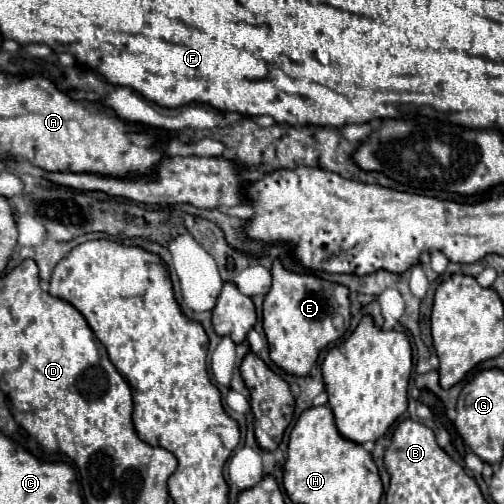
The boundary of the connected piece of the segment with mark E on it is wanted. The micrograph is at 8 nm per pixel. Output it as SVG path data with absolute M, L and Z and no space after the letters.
M280 261L272 265L272 287L264 297L262 325L270 345L270 359L288 375L306 377L320 351L340 339L350 327L348 289L320 277L286 271Z

